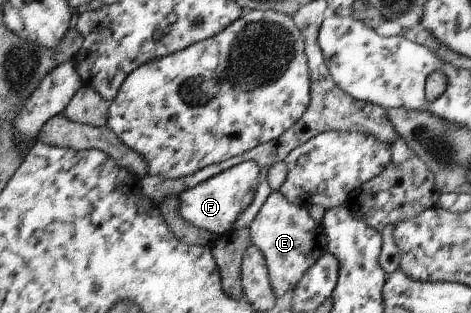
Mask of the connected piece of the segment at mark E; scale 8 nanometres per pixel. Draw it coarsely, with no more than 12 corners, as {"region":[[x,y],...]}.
{"region":[[272,191],[251,222],[278,297],[327,252],[323,222]]}

